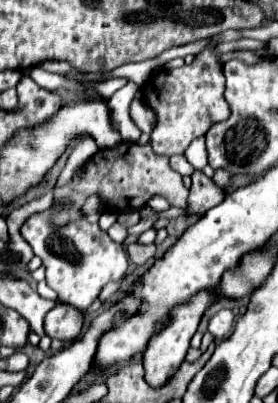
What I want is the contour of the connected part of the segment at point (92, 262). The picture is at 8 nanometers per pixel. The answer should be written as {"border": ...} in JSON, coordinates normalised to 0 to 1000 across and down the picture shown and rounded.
{"border":[[[180,514],[151,529],[108,533],[72,578],[115,613],[122,633],[137,633],[165,663],[165,702],[209,727],[209,747],[252,752],[281,767],[317,767],[331,747],[353,737],[367,712],[396,697],[432,697],[460,672],[460,623],[446,608],[410,603],[381,573],[360,568],[353,553],[317,553],[302,543],[245,548],[237,558],[194,558],[187,529],[201,519]]]}

